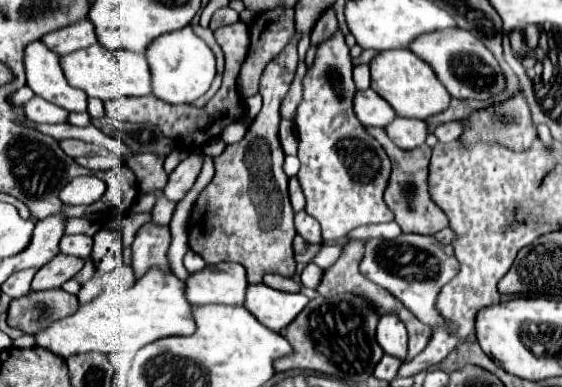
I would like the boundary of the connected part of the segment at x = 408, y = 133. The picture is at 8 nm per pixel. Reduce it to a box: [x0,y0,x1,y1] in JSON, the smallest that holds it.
[387,118,427,150]

